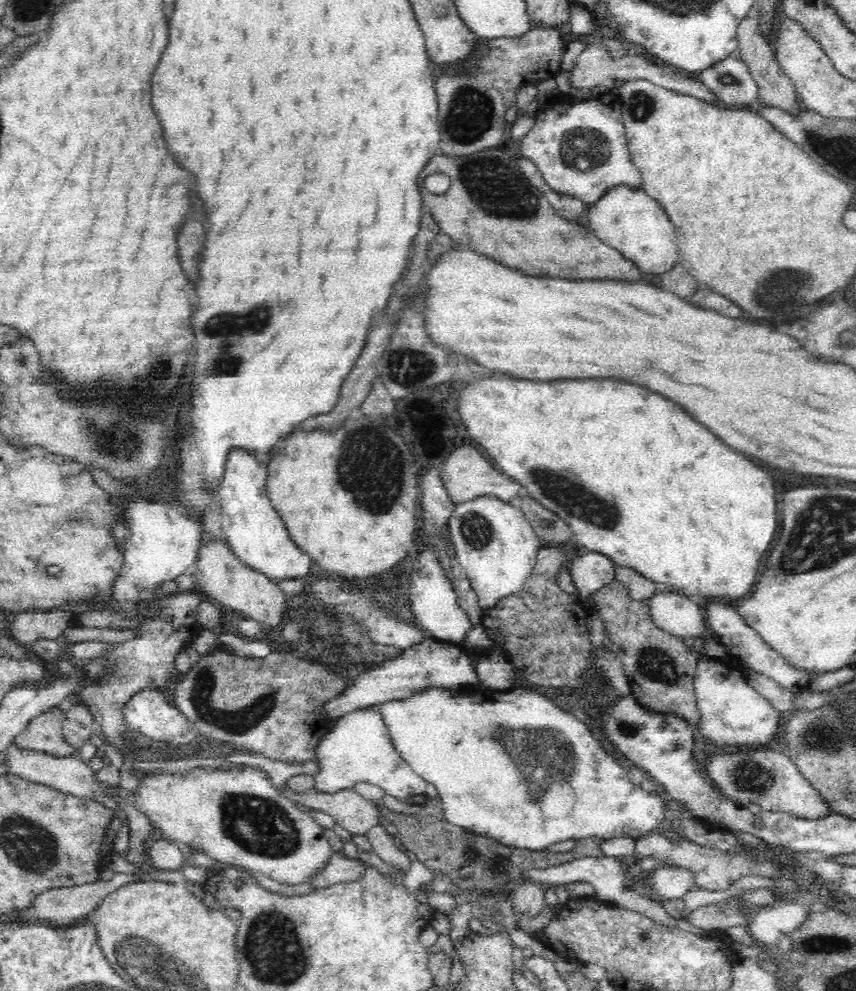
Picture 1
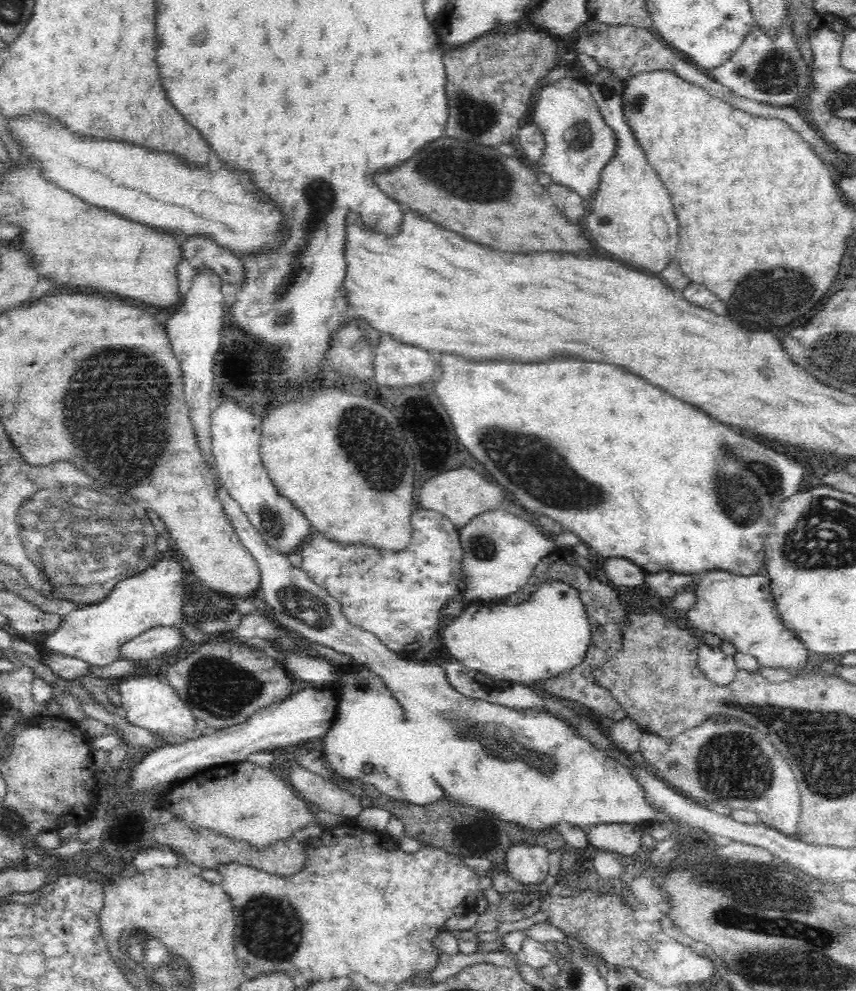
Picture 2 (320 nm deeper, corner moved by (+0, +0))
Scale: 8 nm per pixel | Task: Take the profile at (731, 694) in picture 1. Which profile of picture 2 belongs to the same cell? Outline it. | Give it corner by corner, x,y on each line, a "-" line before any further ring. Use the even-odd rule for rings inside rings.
702,642
698,647
698,667
707,681
724,686
735,680
739,668
732,655
723,652
720,645
713,647

